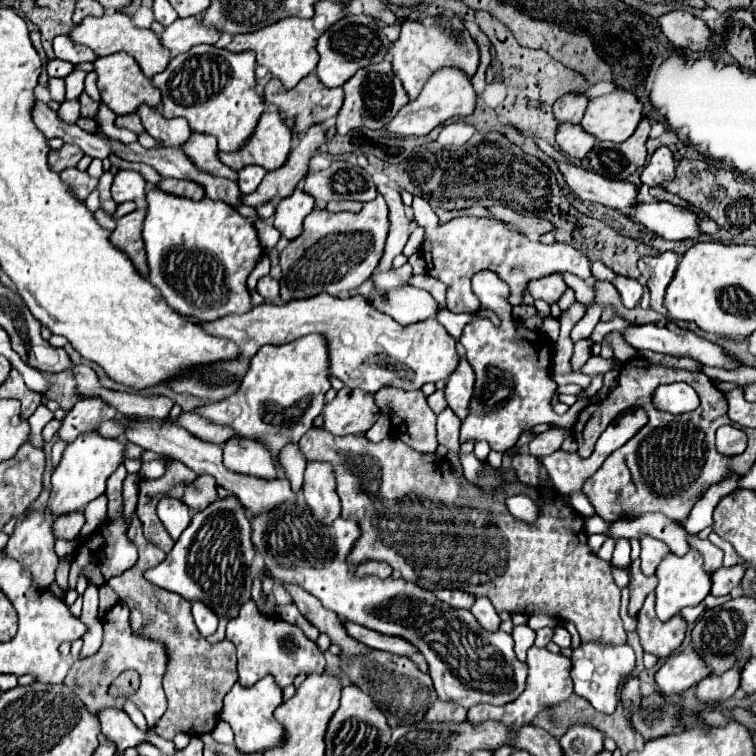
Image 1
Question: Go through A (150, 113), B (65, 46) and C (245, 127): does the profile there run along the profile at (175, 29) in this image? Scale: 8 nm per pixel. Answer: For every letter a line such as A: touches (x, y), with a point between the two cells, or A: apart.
A: apart
B: apart
C: touches (191, 48)

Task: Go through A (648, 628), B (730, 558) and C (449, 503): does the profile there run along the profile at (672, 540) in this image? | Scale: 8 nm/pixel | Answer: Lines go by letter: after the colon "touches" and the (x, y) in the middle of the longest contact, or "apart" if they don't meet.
A: apart
B: apart
C: touches (583, 526)

